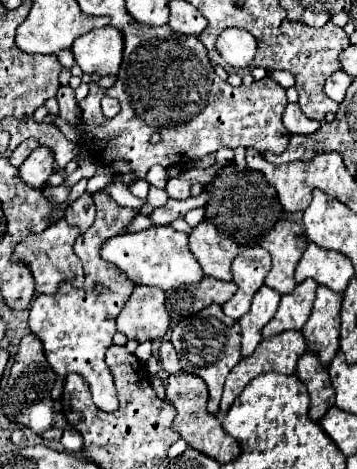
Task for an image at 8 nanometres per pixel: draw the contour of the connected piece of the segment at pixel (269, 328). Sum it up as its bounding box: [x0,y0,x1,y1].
[263,279,317,339]

